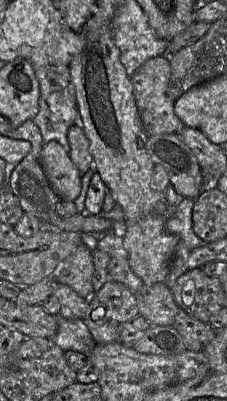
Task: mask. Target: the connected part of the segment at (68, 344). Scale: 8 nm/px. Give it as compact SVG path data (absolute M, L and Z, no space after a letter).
M55 316L58 322L56 334L49 338L64 352L74 350L88 357L96 345L83 319L68 320Z

